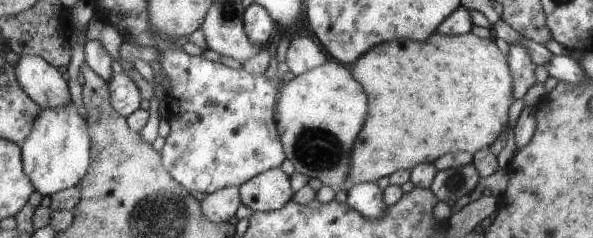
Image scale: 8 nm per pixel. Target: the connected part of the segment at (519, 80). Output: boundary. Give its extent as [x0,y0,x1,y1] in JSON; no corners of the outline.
[509,45,536,98]

